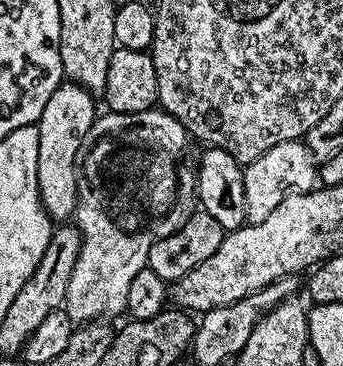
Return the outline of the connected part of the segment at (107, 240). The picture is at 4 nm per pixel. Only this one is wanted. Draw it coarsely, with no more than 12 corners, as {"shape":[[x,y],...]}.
{"shape":[[82,208],[81,254],[63,311],[74,323],[126,312],[147,236]]}

